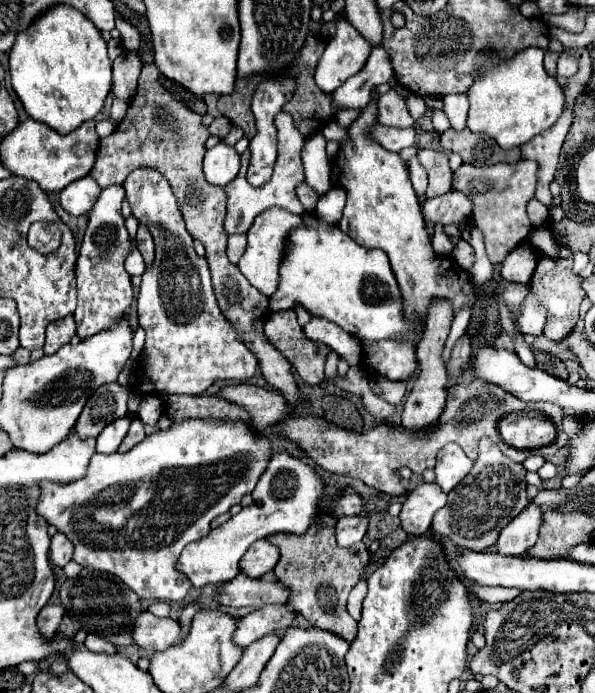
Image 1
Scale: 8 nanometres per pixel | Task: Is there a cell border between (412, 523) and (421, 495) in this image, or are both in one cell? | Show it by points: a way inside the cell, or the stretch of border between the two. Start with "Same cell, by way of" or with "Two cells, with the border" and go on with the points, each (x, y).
Same cell, by way of (418, 509)

